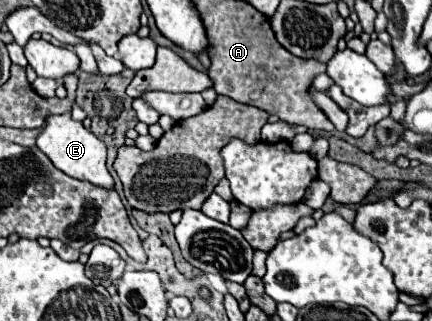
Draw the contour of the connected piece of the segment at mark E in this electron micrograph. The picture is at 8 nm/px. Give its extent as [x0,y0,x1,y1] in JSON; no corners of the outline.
[36,113,114,189]

